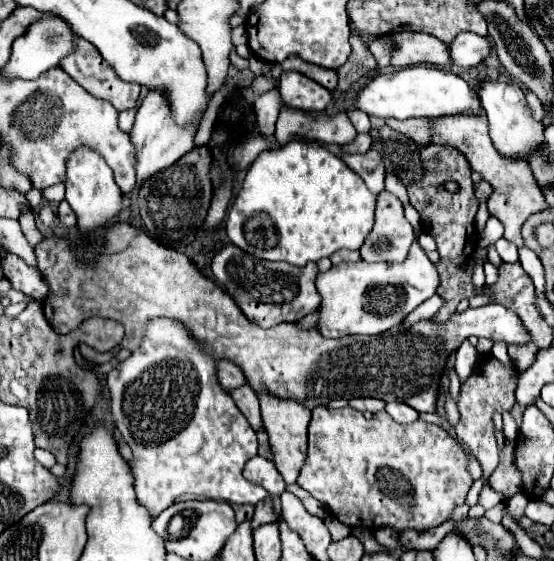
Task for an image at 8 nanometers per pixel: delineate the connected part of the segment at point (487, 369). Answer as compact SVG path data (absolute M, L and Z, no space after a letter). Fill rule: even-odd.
M487 356L482 361L480 367L476 369L464 383L458 395L458 409L460 409L460 423L456 425L456 437L470 447L472 455L480 461L484 469L484 485L492 471L498 465L498 447L496 447L496 437L494 437L494 423L492 415L502 413L514 407L514 391L517 388L518 372L512 367L502 365L493 356Z

